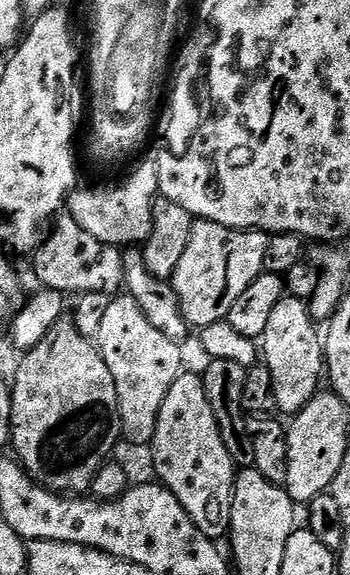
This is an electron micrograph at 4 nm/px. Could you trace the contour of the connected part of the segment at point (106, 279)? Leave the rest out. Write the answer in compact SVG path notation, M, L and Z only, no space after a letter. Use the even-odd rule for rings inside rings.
M67 211L61 212L51 222L32 259L32 269L42 281L40 283L43 288L53 289L61 295L69 295L68 293L112 295L117 292L115 289L118 287L120 289L122 285L121 250L114 245L104 245L98 239L94 239L94 235L82 231L82 227L78 227L72 214Z

